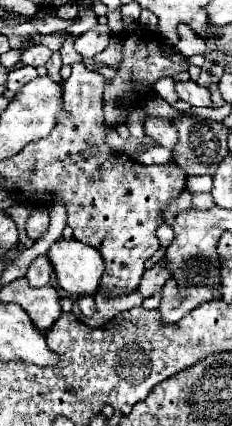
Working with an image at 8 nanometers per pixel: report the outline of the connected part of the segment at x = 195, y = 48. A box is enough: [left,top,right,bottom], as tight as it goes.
[176,26,206,58]

